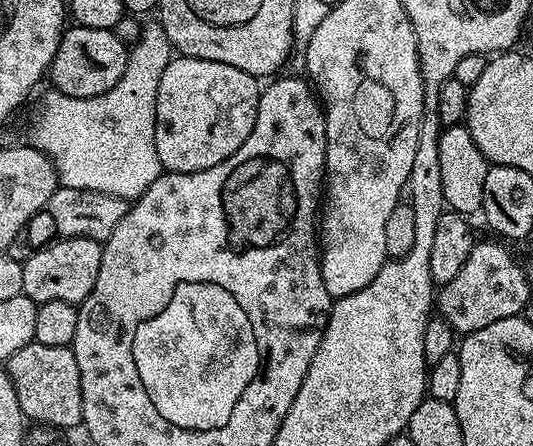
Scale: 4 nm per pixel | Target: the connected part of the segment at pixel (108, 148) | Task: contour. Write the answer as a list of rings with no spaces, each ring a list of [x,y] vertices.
[[[158,22],[143,24],[143,33],[137,43],[130,45],[125,62],[125,74],[121,82],[100,96],[93,98],[73,98],[64,92],[48,90],[39,104],[35,125],[31,128],[30,147],[41,150],[55,163],[62,187],[77,190],[93,190],[101,194],[116,196],[134,202],[157,177],[161,175],[161,165],[155,145],[155,107],[157,106],[157,86],[165,66],[173,58],[173,49],[165,34],[163,25]]]

